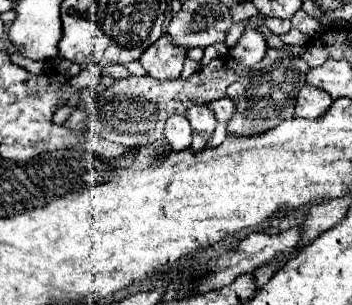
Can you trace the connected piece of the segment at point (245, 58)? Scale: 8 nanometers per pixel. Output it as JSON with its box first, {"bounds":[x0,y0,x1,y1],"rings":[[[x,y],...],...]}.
{"bounds":[231,26,267,68],"rings":[[[249,26],[249,28],[243,32],[241,40],[231,48],[233,58],[239,60],[239,62],[241,62],[243,66],[247,66],[247,68],[255,66],[255,64],[265,56],[265,52],[267,52],[267,42],[265,42],[265,38],[259,34],[257,26]]]}

